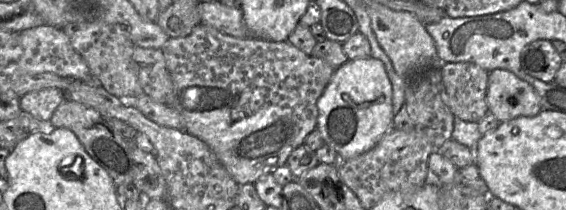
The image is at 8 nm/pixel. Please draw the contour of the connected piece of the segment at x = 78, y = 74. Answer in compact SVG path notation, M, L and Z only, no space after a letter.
M44 24L23 30L19 34L23 53L18 63L29 73L53 73L60 77L71 78L82 82L94 81L86 61L74 49L63 28Z

